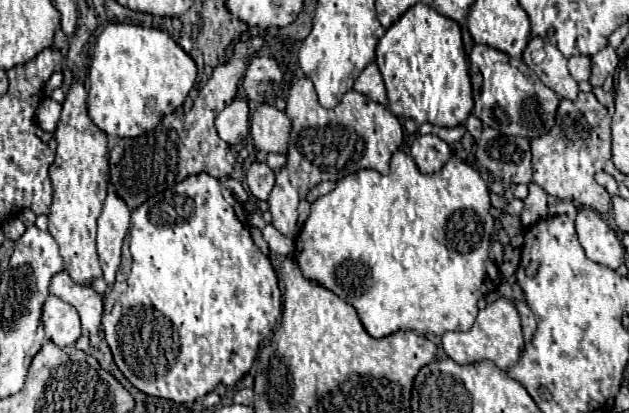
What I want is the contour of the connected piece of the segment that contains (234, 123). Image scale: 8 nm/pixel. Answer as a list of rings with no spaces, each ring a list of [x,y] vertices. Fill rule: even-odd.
[[[235,97],[215,119],[217,133],[227,143],[239,143],[249,133],[249,105],[245,97]]]

